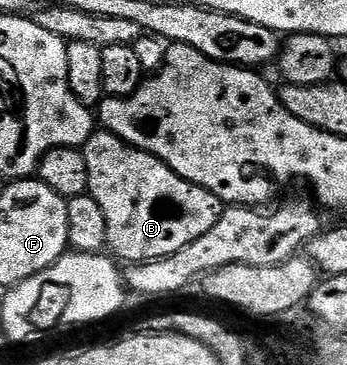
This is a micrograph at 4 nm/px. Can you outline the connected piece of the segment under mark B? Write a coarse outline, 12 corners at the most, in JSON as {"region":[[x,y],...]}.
{"region":[[104,128],[87,193],[122,263],[211,232],[219,196]]}

